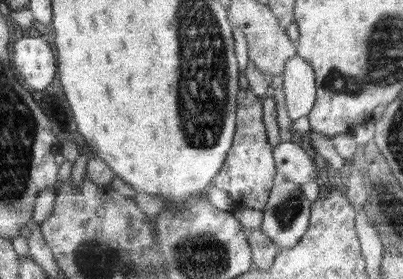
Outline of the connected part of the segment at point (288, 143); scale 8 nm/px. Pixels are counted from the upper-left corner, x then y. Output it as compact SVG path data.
M284 140L274 149L277 170L281 179L294 181L299 185L318 179L318 171L310 158L296 140Z

